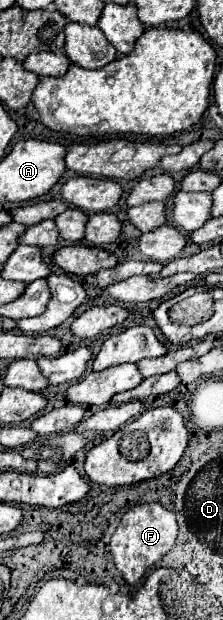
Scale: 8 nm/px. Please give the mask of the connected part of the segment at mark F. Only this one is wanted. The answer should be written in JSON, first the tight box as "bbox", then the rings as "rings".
{"bbox":[110,502,178,586],"rings":[[[158,502],[156,504],[138,504],[138,506],[130,508],[122,516],[122,520],[112,536],[112,542],[110,542],[110,552],[114,556],[114,564],[122,572],[124,580],[132,586],[138,584],[140,578],[144,576],[144,572],[174,546],[176,534],[178,534],[176,516],[174,516],[174,512],[166,510],[162,504],[158,504]]]}

